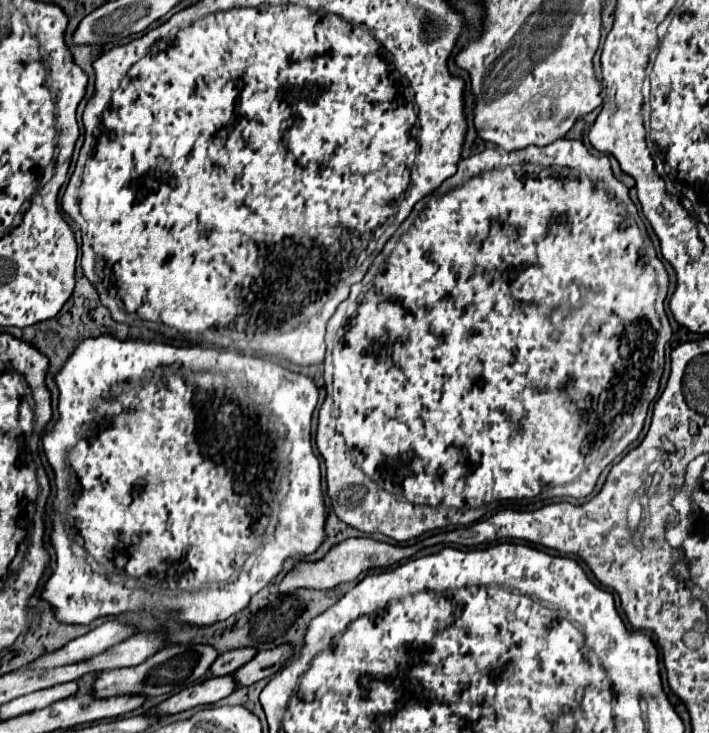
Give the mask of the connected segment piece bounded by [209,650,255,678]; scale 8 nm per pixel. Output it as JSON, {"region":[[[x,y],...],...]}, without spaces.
{"region":[[[229,650],[217,656],[217,660],[211,664],[209,672],[211,676],[227,676],[233,674],[235,670],[239,670],[239,666],[243,666],[245,662],[249,662],[255,656],[255,650]]]}

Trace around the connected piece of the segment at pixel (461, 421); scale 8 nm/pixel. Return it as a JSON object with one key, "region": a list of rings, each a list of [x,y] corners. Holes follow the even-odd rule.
{"region":[[[567,138],[555,140],[555,142],[551,142],[551,144],[543,146],[543,148],[527,146],[527,148],[523,148],[523,150],[514,150],[509,153],[499,147],[486,148],[483,152],[471,156],[471,158],[461,159],[459,166],[457,166],[457,172],[445,180],[435,190],[434,194],[429,194],[429,196],[420,200],[414,206],[409,217],[385,244],[375,260],[377,260],[381,254],[383,254],[383,258],[385,258],[385,266],[373,276],[371,284],[367,284],[367,288],[361,290],[361,294],[359,294],[359,306],[357,306],[357,310],[349,316],[347,326],[345,326],[345,334],[339,338],[337,346],[333,348],[333,366],[335,366],[335,370],[333,370],[333,382],[331,382],[333,392],[331,392],[331,398],[329,398],[329,396],[325,398],[325,402],[323,402],[323,406],[321,406],[321,412],[319,412],[317,446],[319,446],[319,452],[321,452],[323,458],[325,458],[325,466],[327,466],[327,490],[329,490],[329,498],[331,498],[331,504],[333,504],[335,514],[337,514],[343,522],[347,522],[349,526],[353,526],[353,528],[357,528],[357,530],[361,530],[361,532],[365,532],[365,534],[379,532],[379,534],[385,534],[385,536],[389,536],[389,538],[393,538],[393,540],[397,540],[397,542],[407,542],[407,540],[419,538],[421,534],[425,534],[425,532],[429,532],[429,530],[439,530],[439,528],[445,528],[445,526],[449,526],[449,524],[453,524],[453,526],[473,524],[475,520],[479,520],[479,518],[485,516],[485,512],[489,510],[489,506],[491,506],[493,502],[535,498],[535,496],[539,496],[541,492],[543,492],[546,500],[560,497],[585,498],[585,496],[589,496],[589,494],[593,492],[595,484],[597,484],[597,478],[599,478],[601,472],[605,470],[605,466],[611,464],[613,458],[619,456],[619,454],[641,434],[649,410],[649,404],[653,402],[659,392],[660,380],[665,365],[665,349],[673,336],[664,305],[669,290],[669,276],[667,276],[664,265],[656,254],[643,221],[637,216],[637,207],[630,198],[629,189],[614,176],[611,166],[609,166],[609,158],[607,158],[607,156],[593,156],[593,154],[583,146],[583,142],[579,142],[579,140],[567,140]],[[589,468],[593,468],[593,470],[597,468],[597,470],[595,470],[597,474],[589,476],[589,474],[587,474]]]}

